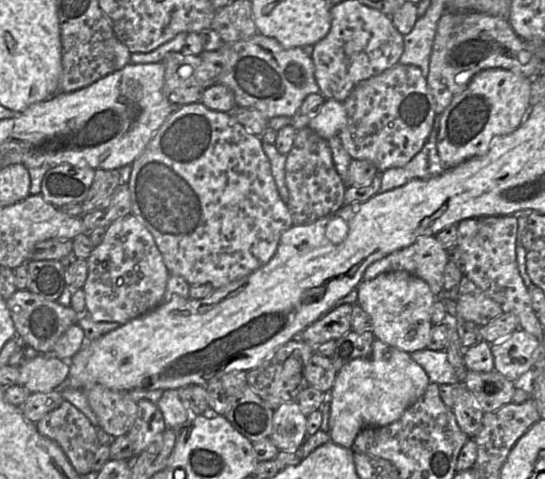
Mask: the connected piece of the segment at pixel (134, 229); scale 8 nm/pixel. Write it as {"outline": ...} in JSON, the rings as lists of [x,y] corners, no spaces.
{"outline":[[[132,214],[107,227],[102,242],[87,258],[87,264],[88,276],[82,289],[86,314],[94,322],[123,325],[164,301],[169,271],[152,234]]]}

